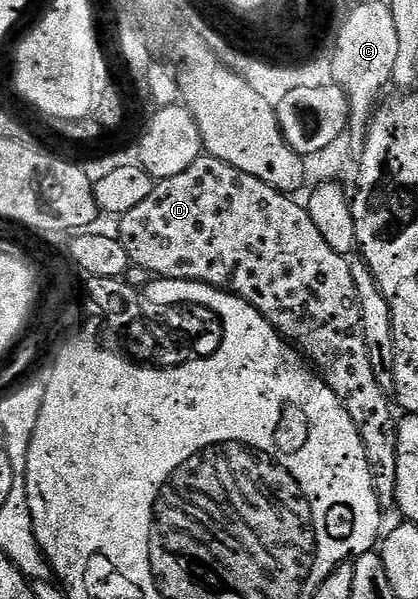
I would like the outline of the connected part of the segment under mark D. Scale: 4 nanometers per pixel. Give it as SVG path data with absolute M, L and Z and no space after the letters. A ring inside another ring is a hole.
M202 156L195 160L195 164L191 164L191 168L187 168L187 172L179 172L179 176L160 179L154 185L151 196L143 199L136 208L131 208L131 212L120 215L120 226L117 229L116 237L120 239L123 248L126 249L132 265L147 268L157 278L191 280L192 282L202 282L208 286L214 286L220 290L230 290L243 300L247 300L247 304L254 306L281 333L282 338L292 343L312 363L316 373L325 379L325 383L335 392L335 396L339 396L343 408L347 408L347 412L363 440L363 448L367 452L367 464L371 468L371 480L375 484L377 498L382 507L389 508L395 503L395 456L397 455L397 423L395 413L393 414L395 406L390 395L379 384L379 380L375 380L375 372L371 368L371 359L367 357L363 316L361 315L359 296L356 295L355 281L352 280L350 259L346 255L335 252L335 248L331 248L331 244L327 244L327 240L323 240L319 228L315 228L315 220L311 220L308 209L302 203L300 206L296 202L297 200L296 197L271 188L255 176L247 176L247 172L239 172L239 168L231 168L231 164L227 164L223 160Z

